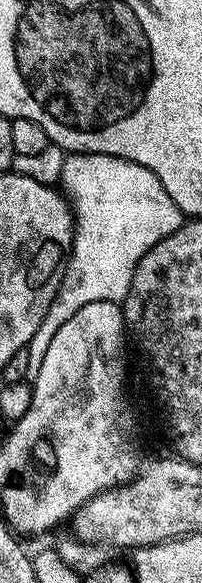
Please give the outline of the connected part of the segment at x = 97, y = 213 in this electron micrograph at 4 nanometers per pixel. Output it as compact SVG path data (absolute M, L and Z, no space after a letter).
M70 153L69 158L61 166L61 182L64 193L67 195L75 225L73 227L73 249L67 255L65 272L61 276L61 283L43 316L39 320L39 328L35 328L35 336L31 336L28 346L23 351L26 362L25 378L32 380L39 372L39 364L47 352L47 344L51 344L51 336L79 312L87 304L96 302L115 302L124 303L127 292L129 291L129 281L133 278L135 268L139 264L142 253L150 250L159 240L171 236L181 227L183 215L181 209L167 196L163 184L147 168L135 164L131 160L123 160L115 156L106 154L74 154Z

